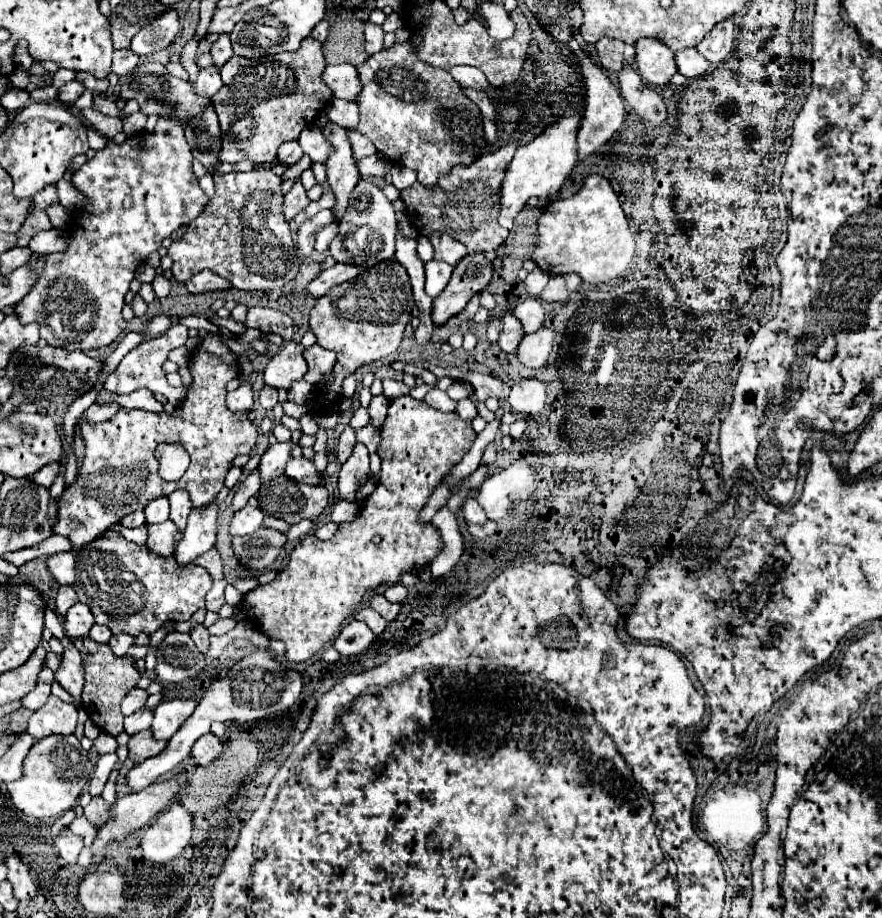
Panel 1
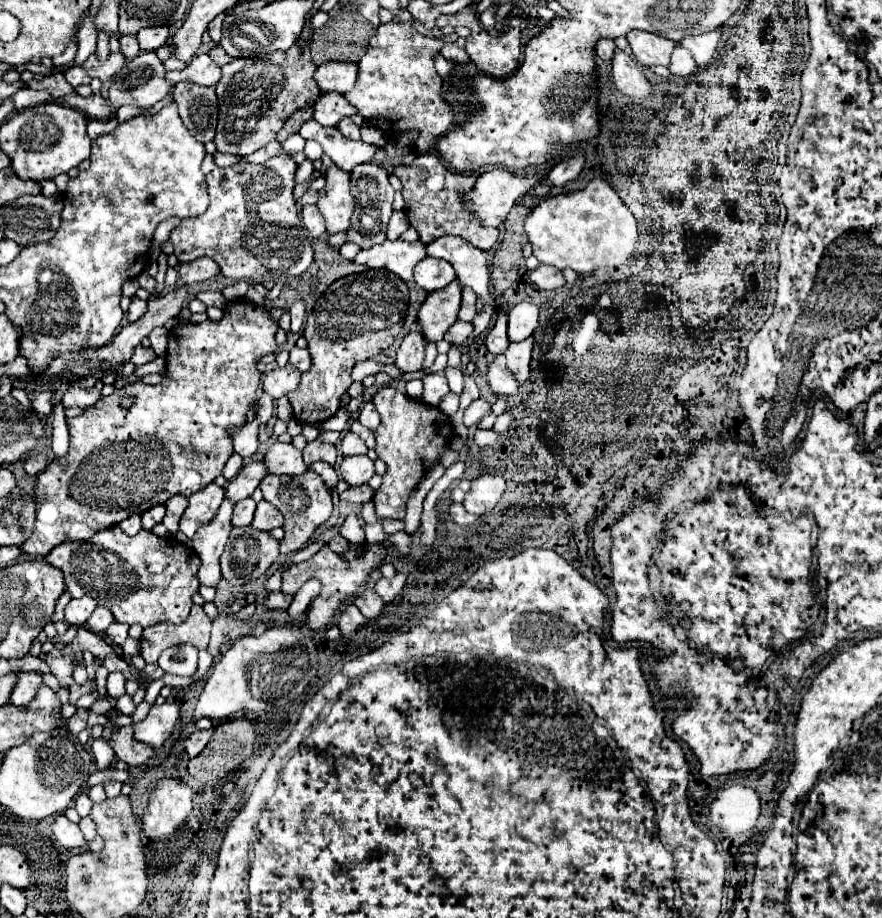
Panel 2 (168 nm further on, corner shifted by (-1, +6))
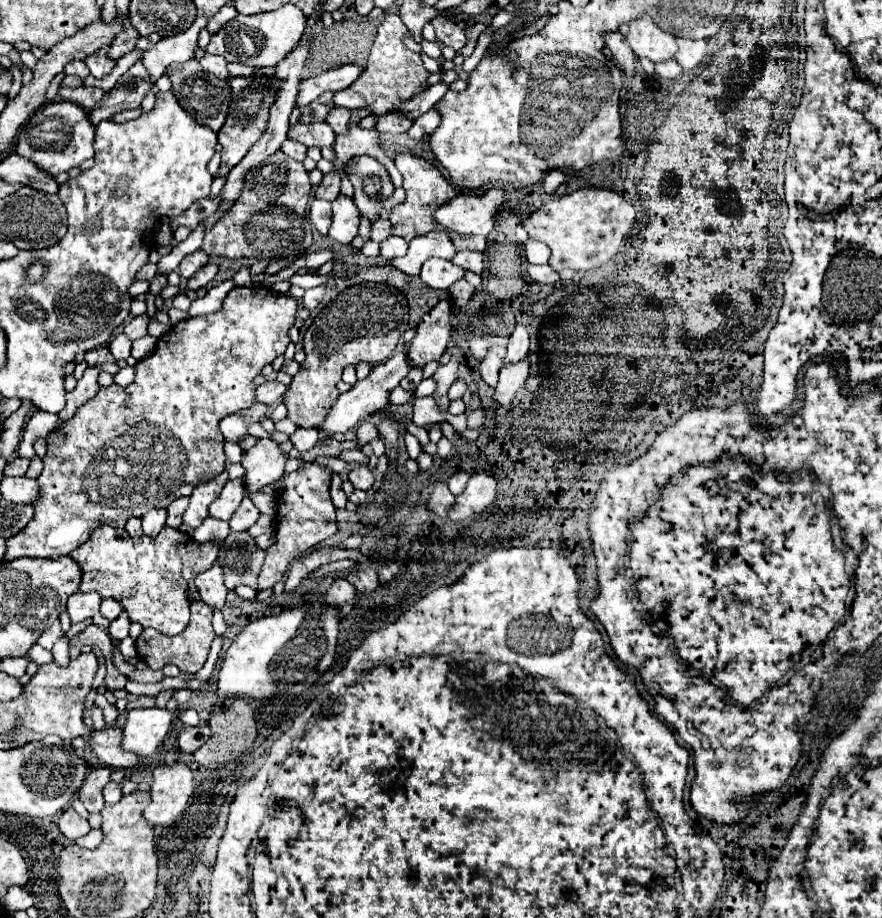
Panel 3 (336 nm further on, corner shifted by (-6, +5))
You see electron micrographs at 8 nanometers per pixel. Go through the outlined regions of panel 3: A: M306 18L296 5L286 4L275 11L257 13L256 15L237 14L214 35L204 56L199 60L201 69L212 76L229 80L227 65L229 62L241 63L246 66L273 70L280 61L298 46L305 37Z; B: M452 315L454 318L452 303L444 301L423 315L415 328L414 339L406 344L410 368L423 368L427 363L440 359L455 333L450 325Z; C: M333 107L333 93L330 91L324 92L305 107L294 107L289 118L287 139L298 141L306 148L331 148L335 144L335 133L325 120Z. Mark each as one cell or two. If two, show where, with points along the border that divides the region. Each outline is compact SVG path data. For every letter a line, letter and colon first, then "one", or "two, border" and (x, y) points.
A: two, border (206, 52), (220, 54), (229, 61)
B: one
C: two, border (324, 122), (297, 123), (290, 126)

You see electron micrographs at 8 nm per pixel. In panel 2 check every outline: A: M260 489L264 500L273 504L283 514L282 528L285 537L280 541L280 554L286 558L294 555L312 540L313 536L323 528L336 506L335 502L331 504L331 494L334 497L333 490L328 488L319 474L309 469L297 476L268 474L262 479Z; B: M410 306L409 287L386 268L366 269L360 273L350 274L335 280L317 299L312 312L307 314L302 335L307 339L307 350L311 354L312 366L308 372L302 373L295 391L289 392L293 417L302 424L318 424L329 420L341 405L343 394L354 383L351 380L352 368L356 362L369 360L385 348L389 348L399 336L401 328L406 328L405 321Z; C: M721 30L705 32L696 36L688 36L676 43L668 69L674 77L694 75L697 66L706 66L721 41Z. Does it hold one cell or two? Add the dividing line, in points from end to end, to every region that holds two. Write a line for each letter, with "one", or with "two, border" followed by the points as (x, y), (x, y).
A: one
B: one
C: two, border (677, 43), (683, 45), (690, 52), (698, 65)

